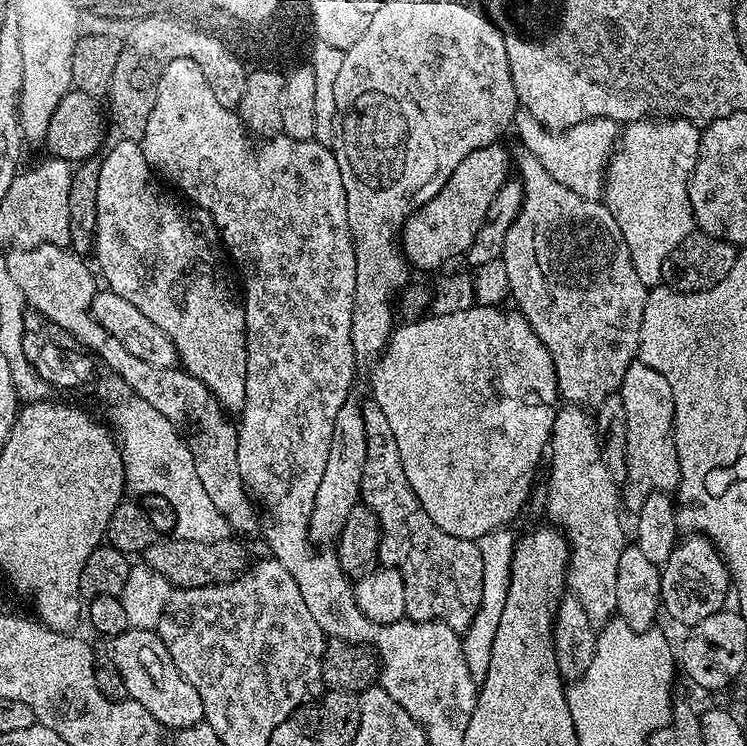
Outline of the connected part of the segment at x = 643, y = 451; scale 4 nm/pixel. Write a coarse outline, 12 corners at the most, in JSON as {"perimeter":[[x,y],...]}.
{"perimeter":[[654,366],[626,370],[622,500],[672,494],[680,467],[674,394]]}

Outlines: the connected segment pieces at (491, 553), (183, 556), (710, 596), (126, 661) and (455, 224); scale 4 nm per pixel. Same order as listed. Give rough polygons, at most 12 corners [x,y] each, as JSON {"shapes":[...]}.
{"shapes":[[[517,533],[479,540],[482,602],[463,633],[466,670],[490,670],[494,634],[512,577]],[[157,538],[147,567],[173,589],[208,588],[249,563],[235,539]],[[707,536],[662,566],[660,602],[683,626],[725,607],[730,577]],[[159,632],[111,637],[127,699],[163,728],[204,720]],[[500,142],[466,154],[404,221],[428,272],[468,251],[510,179]]]}

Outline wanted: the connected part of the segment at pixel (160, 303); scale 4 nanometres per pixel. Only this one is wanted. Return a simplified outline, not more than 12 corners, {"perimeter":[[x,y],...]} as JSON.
{"perimeter":[[144,149],[98,174],[107,291],[225,409],[246,398],[243,303],[218,232],[172,232]]}

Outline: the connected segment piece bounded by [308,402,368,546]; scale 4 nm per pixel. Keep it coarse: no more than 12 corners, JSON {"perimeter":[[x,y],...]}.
{"perimeter":[[361,405],[338,410],[308,538],[328,546],[360,500]]}

